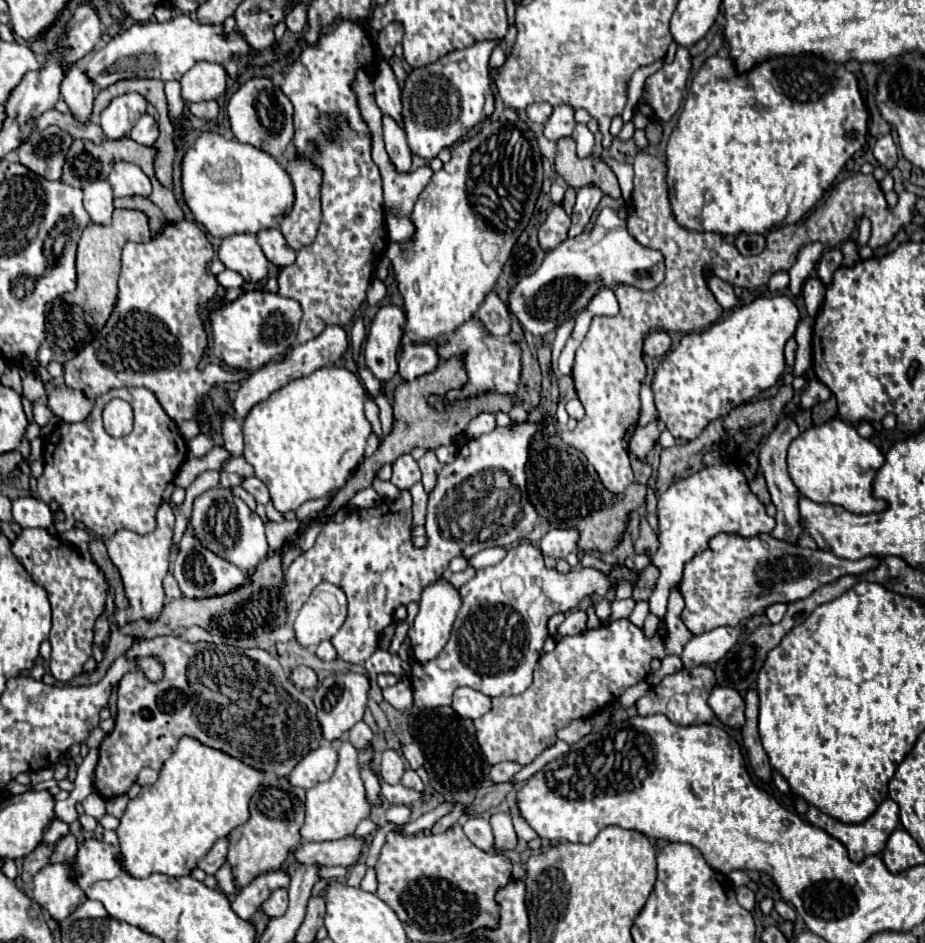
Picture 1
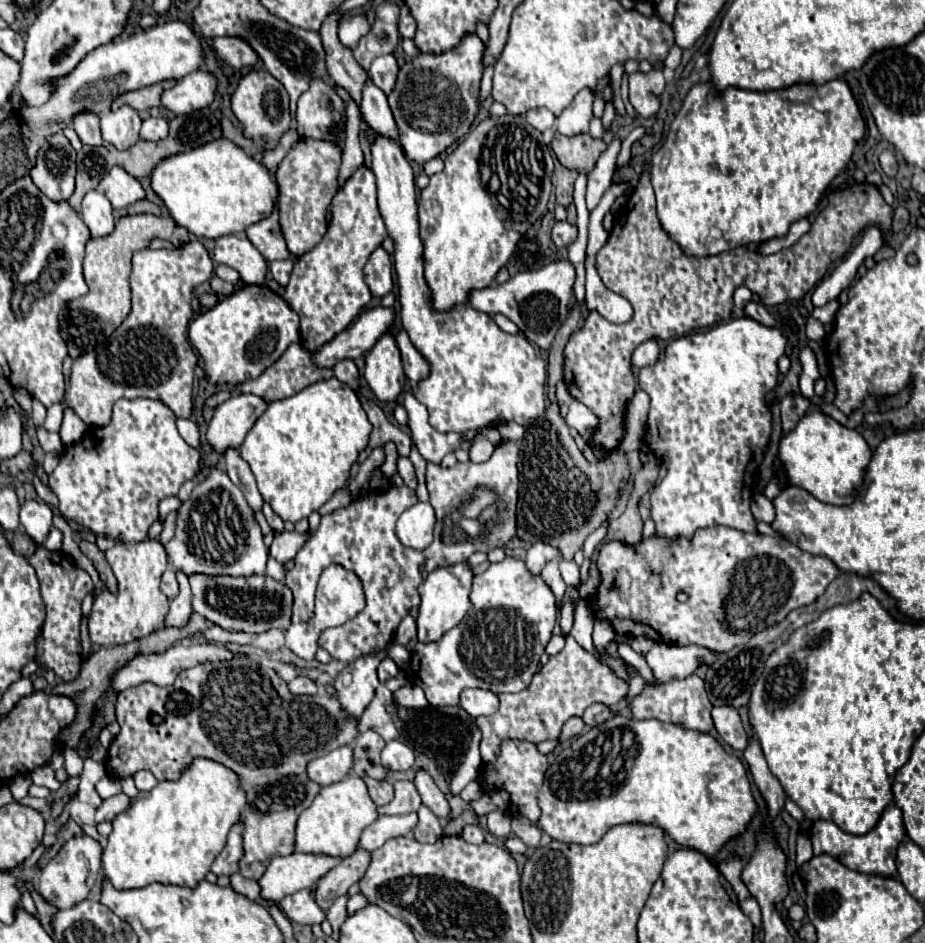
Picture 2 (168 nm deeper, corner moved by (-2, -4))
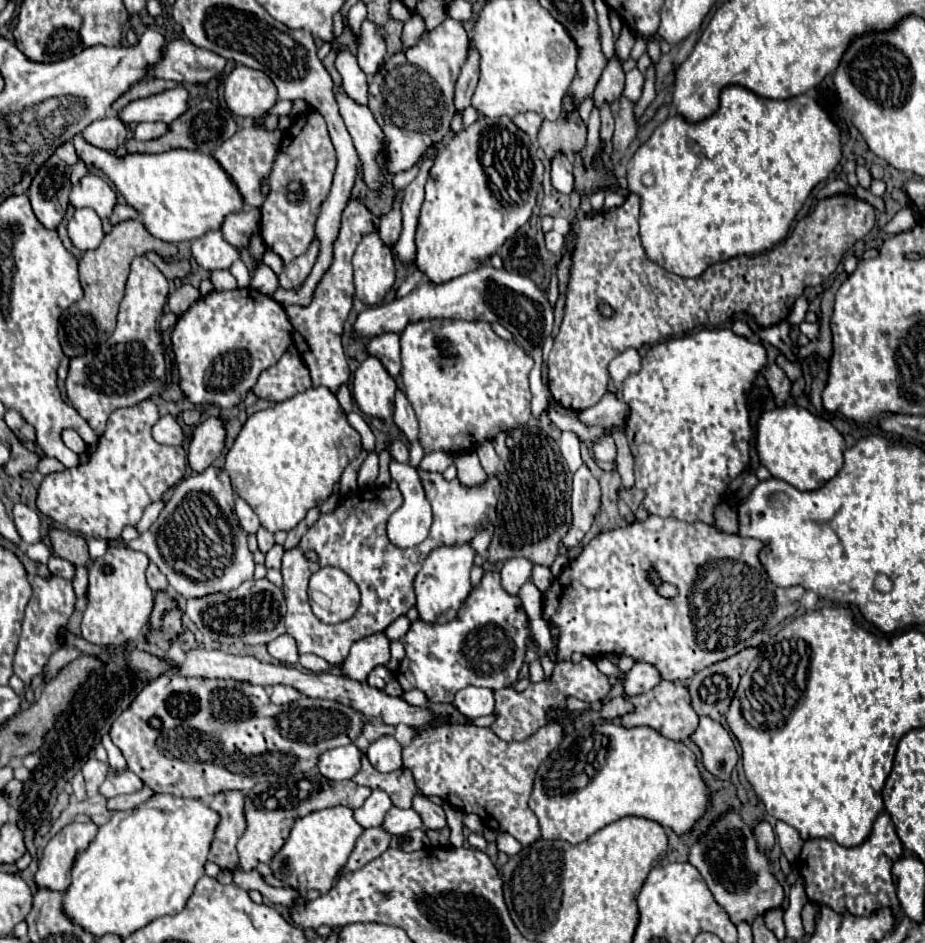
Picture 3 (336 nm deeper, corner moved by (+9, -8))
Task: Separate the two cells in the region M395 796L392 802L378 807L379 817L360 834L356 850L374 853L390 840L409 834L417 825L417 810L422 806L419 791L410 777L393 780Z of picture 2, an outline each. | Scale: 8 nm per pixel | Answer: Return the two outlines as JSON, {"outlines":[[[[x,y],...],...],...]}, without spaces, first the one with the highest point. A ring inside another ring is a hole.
{"outlines":[[[[410,777],[406,780],[393,780],[395,796],[392,802],[378,807],[379,815],[404,815],[411,812],[417,813],[422,801],[415,783]]],[[[415,812],[404,815],[379,815],[375,822],[363,829],[356,850],[374,853],[374,850],[381,848],[390,838],[409,834],[409,831],[414,830],[417,821]]]]}

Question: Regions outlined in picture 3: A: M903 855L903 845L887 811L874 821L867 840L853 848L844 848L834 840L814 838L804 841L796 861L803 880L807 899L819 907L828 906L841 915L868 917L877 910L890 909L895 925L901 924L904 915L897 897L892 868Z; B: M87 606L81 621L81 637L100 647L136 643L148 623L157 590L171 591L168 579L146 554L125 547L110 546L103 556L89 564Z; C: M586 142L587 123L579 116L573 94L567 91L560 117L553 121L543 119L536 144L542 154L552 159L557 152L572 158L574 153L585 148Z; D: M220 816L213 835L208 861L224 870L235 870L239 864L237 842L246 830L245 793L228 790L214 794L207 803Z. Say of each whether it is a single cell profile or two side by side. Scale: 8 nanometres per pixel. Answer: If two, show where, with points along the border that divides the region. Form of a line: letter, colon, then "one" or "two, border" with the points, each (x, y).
A: one
B: two, border (149, 561), (144, 572), (146, 582), (154, 592)
C: one
D: one

